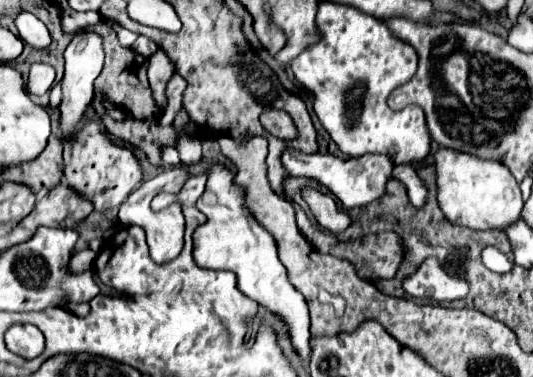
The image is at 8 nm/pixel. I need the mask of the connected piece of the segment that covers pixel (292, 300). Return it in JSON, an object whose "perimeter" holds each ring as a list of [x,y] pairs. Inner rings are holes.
{"perimeter":[[[213,162],[207,168],[209,178],[203,196],[197,202],[197,208],[207,214],[207,222],[201,224],[193,234],[193,256],[201,268],[211,270],[231,270],[237,274],[239,290],[265,306],[271,312],[277,312],[285,318],[291,342],[297,352],[307,360],[309,358],[309,310],[305,298],[291,286],[287,280],[287,270],[277,256],[277,242],[267,232],[247,208],[247,190],[235,184],[235,172],[223,164]]]}

